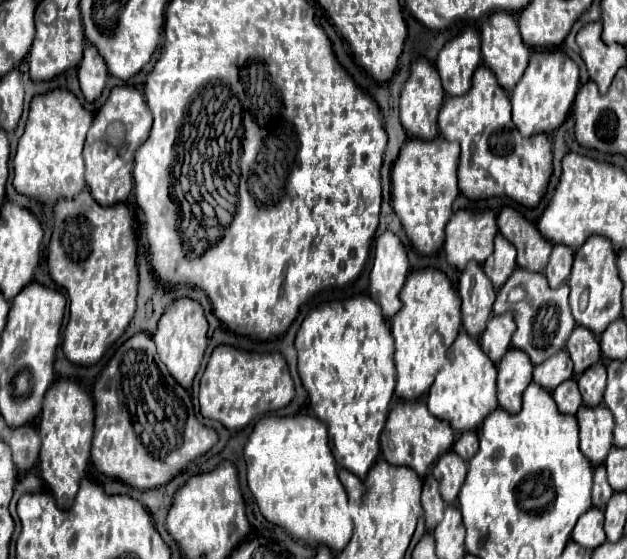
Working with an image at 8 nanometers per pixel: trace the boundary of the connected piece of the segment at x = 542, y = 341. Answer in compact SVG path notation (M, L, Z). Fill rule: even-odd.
M516 268L512 272L512 276L508 278L508 282L498 290L498 298L494 302L494 314L500 314L500 312L514 312L516 314L518 328L512 336L512 346L524 350L530 356L532 364L540 364L542 360L546 360L554 352L558 352L558 348L566 346L566 340L576 326L576 320L572 318L572 312L568 306L568 292L570 292L570 288L566 282L562 282L558 288L552 288L546 282L544 274L534 274L524 268ZM516 284L526 286L528 296L526 296L526 300L512 304L512 302L508 302L508 292Z

